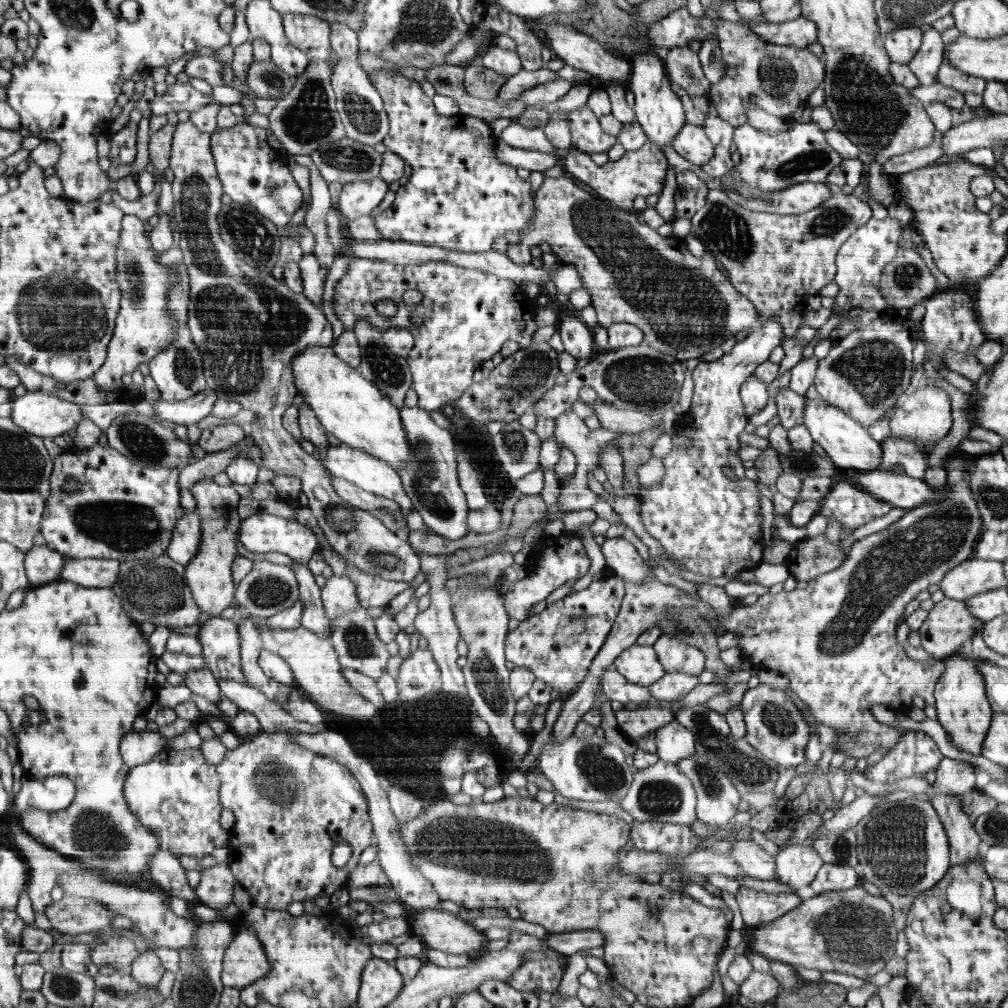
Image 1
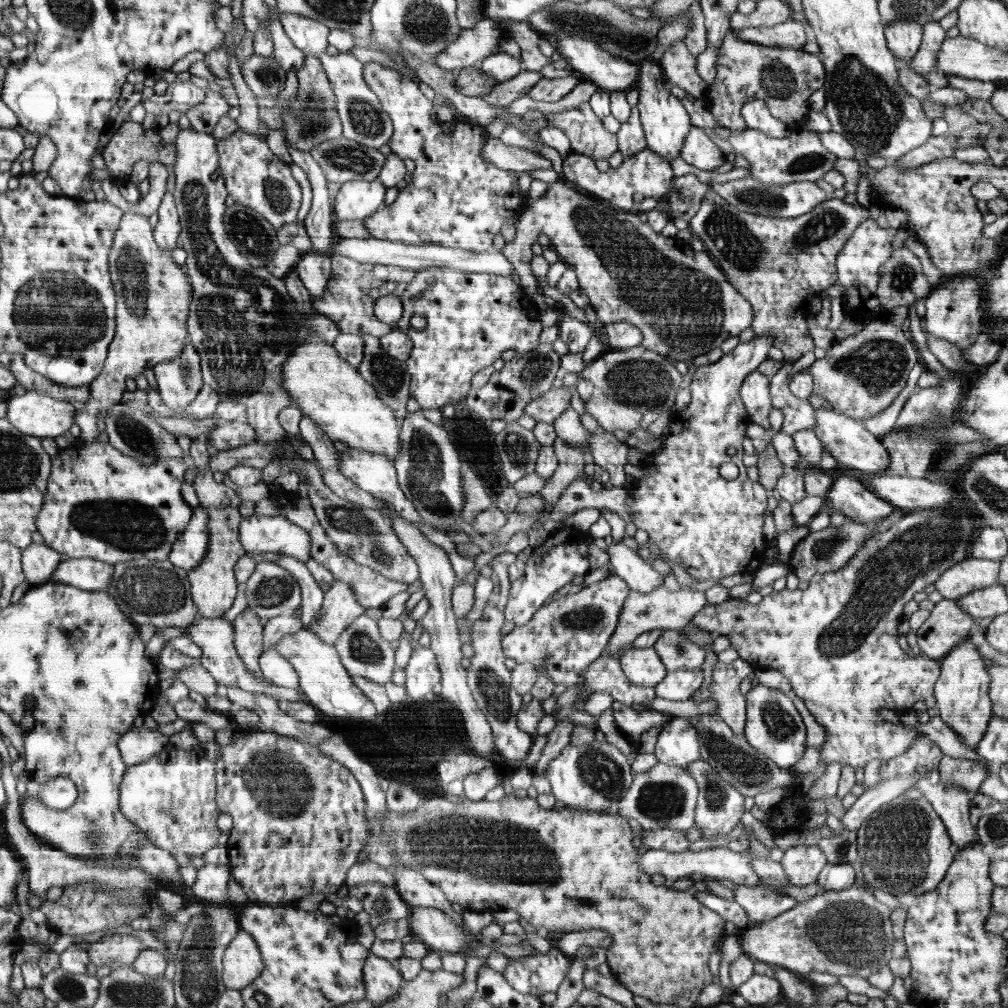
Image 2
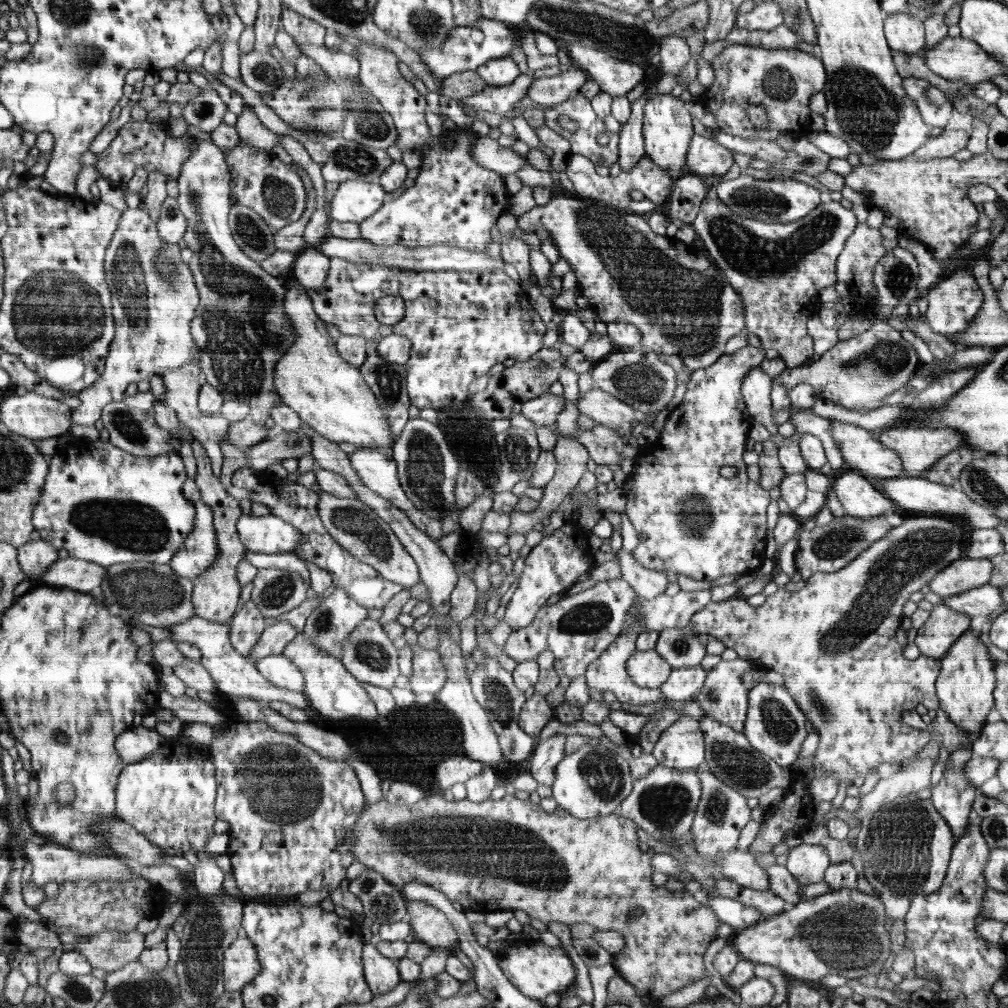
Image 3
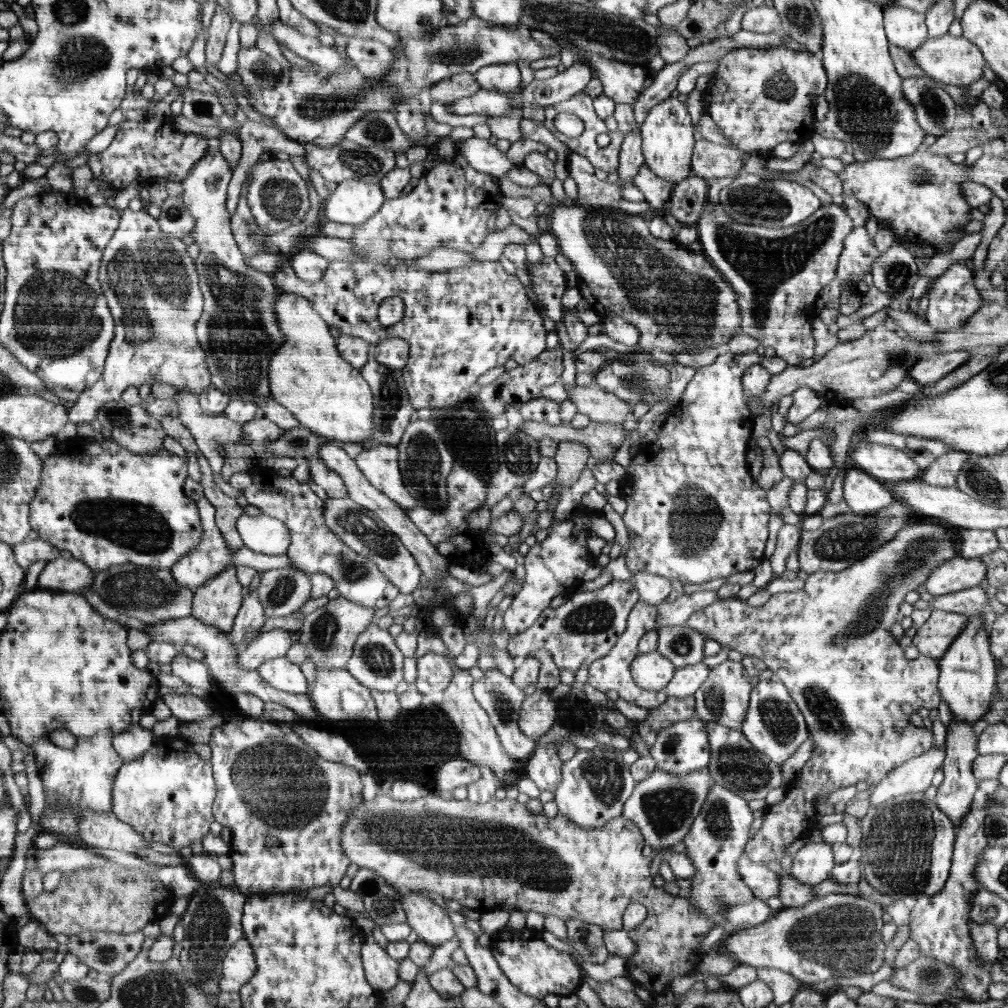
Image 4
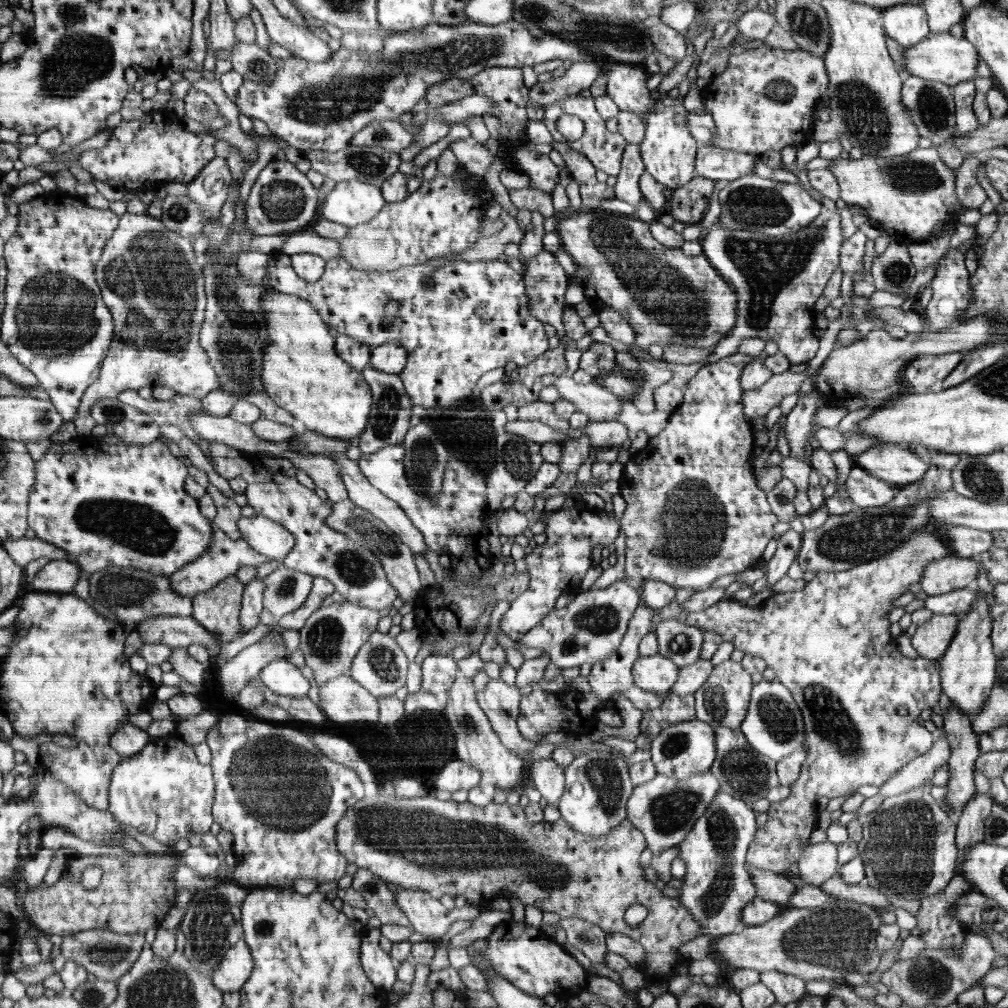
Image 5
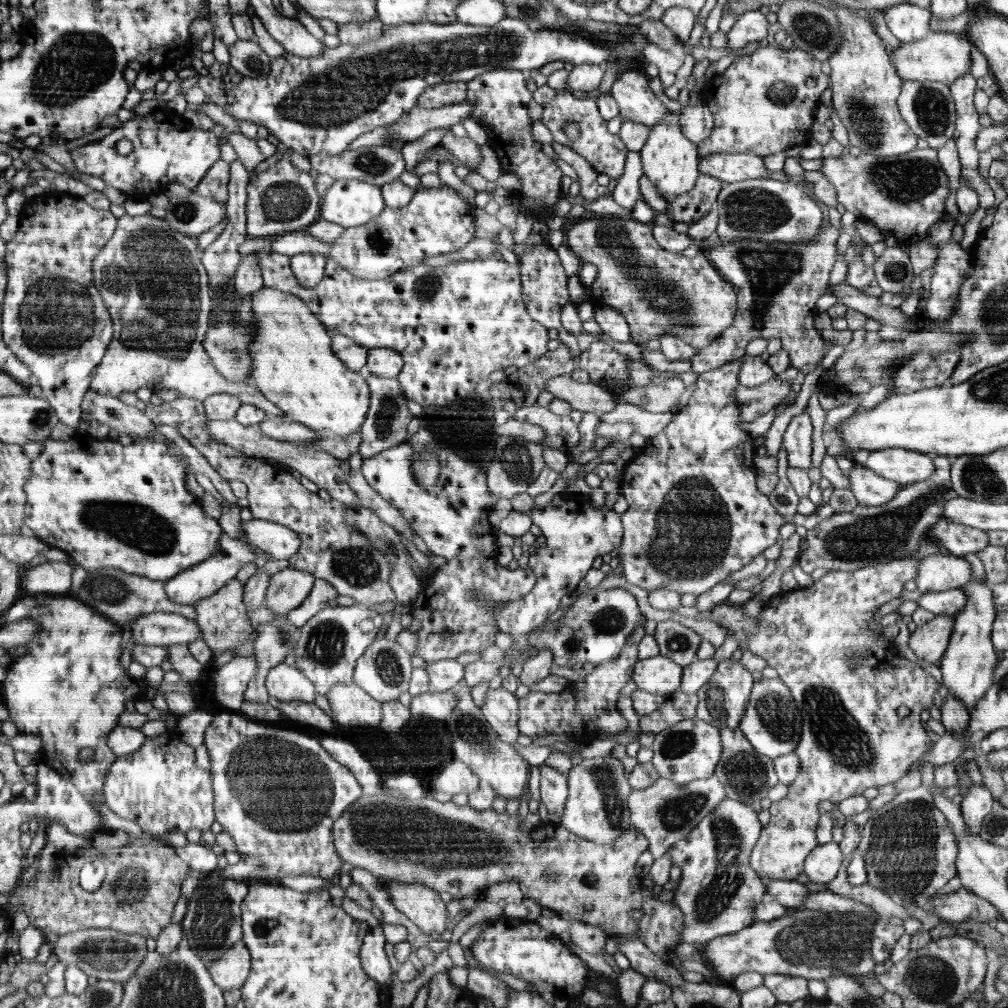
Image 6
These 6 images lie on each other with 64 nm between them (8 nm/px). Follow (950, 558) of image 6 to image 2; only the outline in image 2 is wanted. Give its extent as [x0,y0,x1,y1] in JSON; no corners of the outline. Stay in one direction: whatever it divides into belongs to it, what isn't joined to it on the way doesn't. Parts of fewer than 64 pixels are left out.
[934,557,998,600]

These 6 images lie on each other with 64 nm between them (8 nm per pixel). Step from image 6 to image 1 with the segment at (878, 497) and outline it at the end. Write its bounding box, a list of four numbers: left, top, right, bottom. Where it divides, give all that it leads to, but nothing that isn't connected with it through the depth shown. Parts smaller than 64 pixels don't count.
[818,480,892,534]

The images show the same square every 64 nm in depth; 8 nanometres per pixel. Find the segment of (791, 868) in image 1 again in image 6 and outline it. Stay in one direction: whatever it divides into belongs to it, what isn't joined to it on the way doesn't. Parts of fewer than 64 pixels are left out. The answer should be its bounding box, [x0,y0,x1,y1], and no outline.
[803,842,844,884]

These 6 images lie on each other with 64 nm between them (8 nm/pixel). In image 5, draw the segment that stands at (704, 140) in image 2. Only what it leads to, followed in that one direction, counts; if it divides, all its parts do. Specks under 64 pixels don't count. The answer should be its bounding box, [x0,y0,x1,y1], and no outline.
[695,145,760,181]

